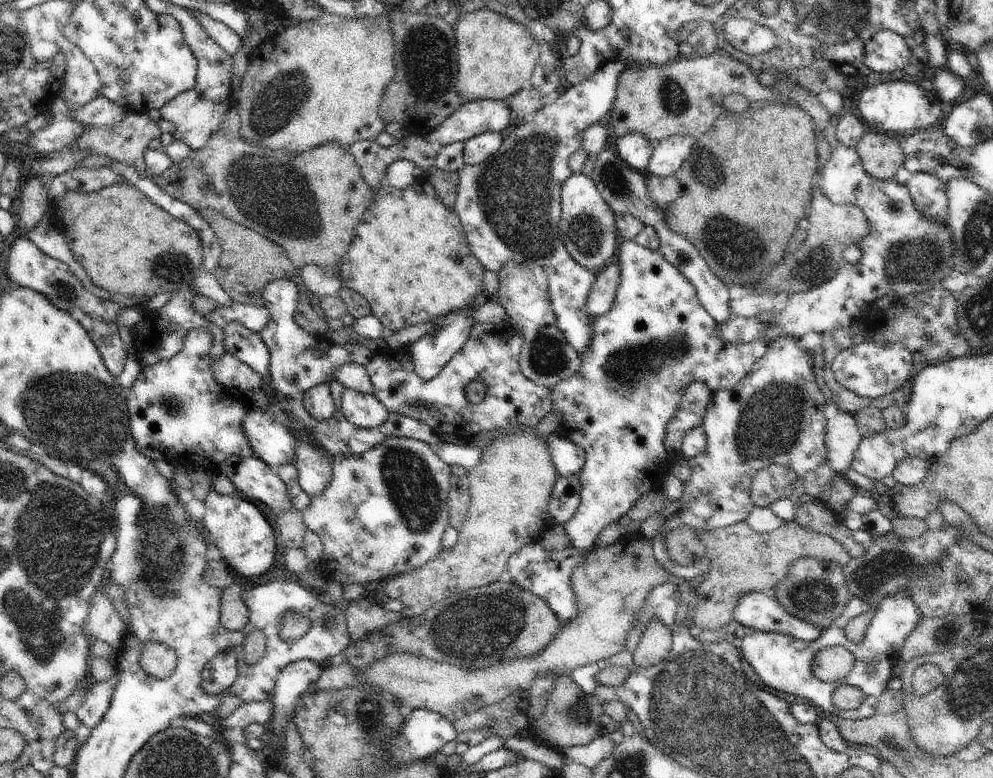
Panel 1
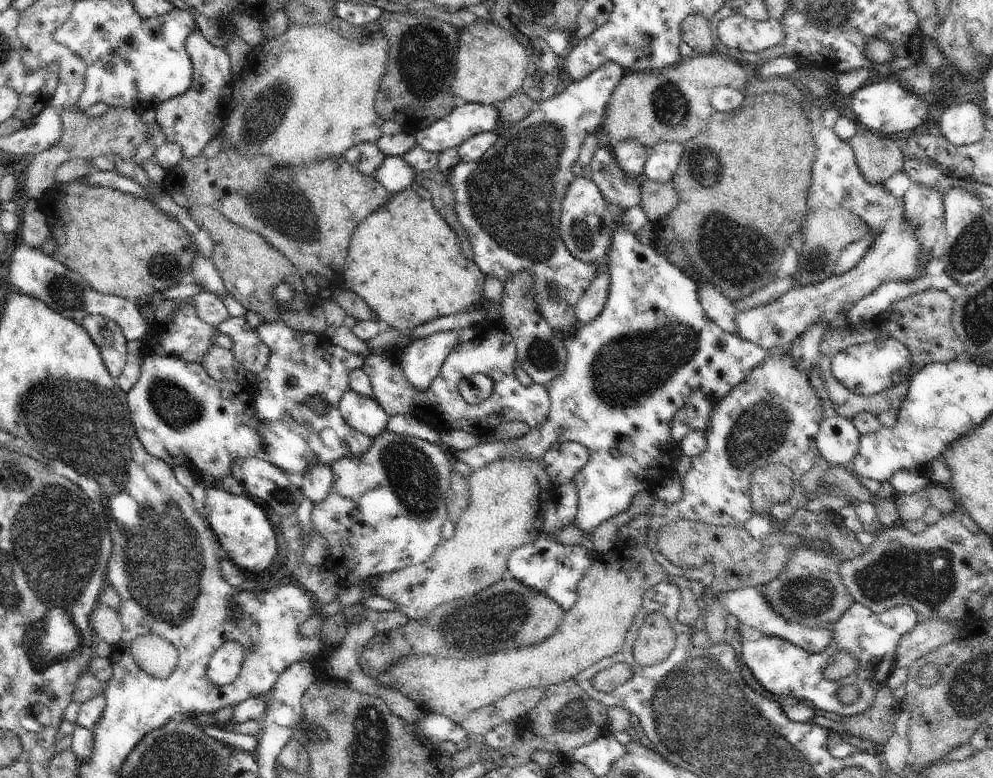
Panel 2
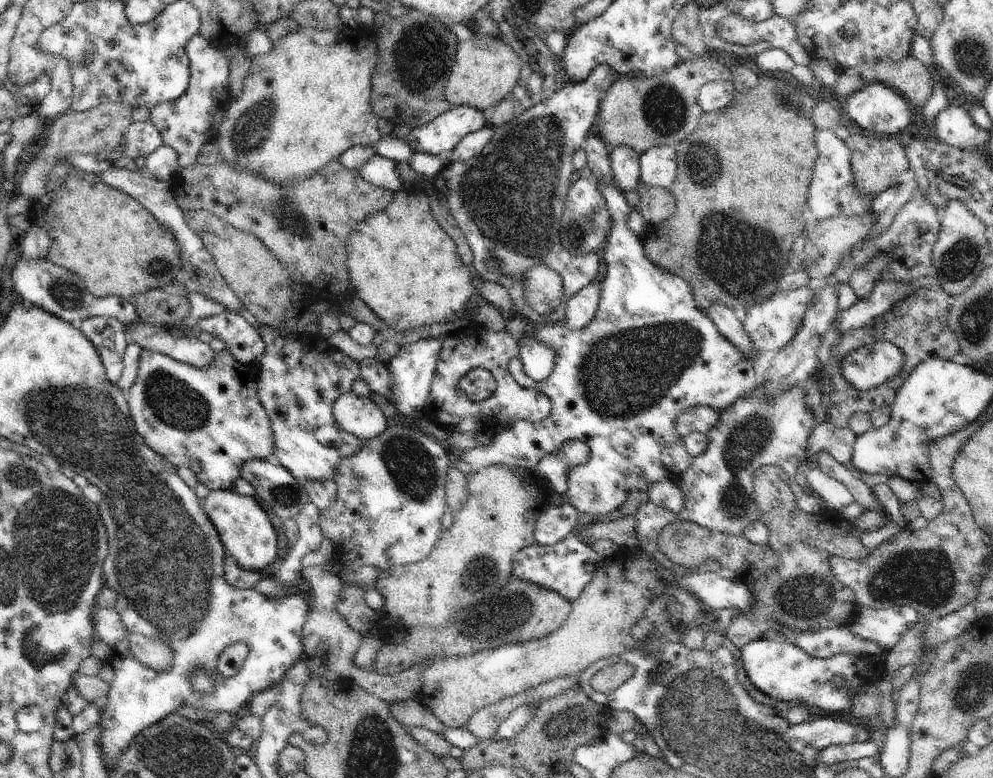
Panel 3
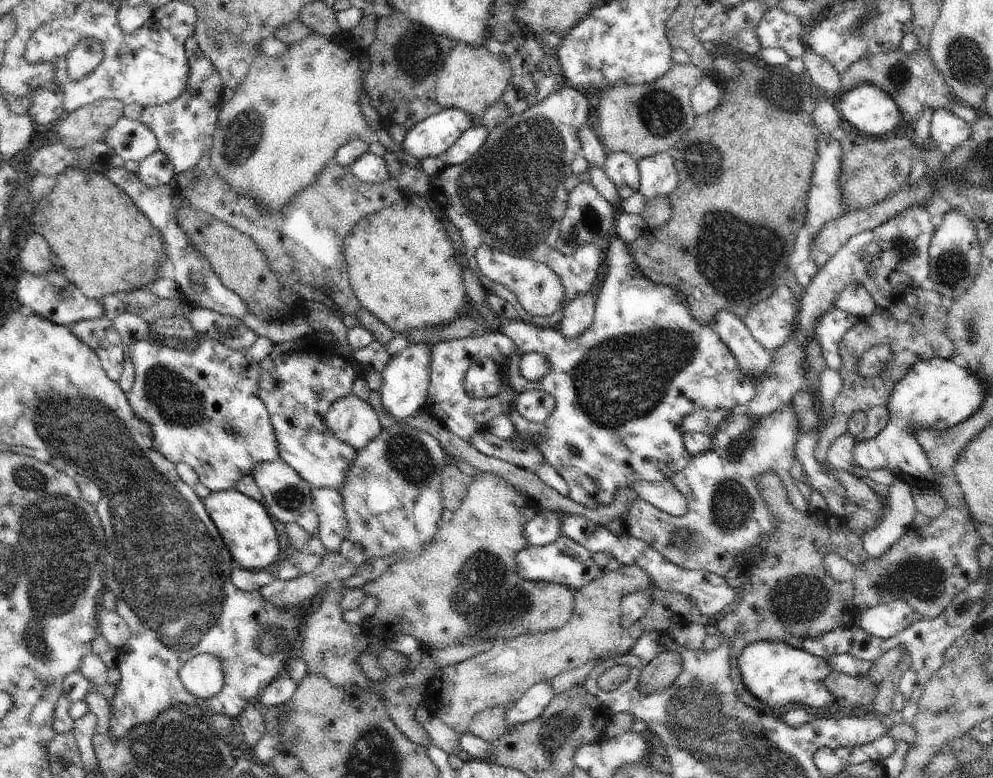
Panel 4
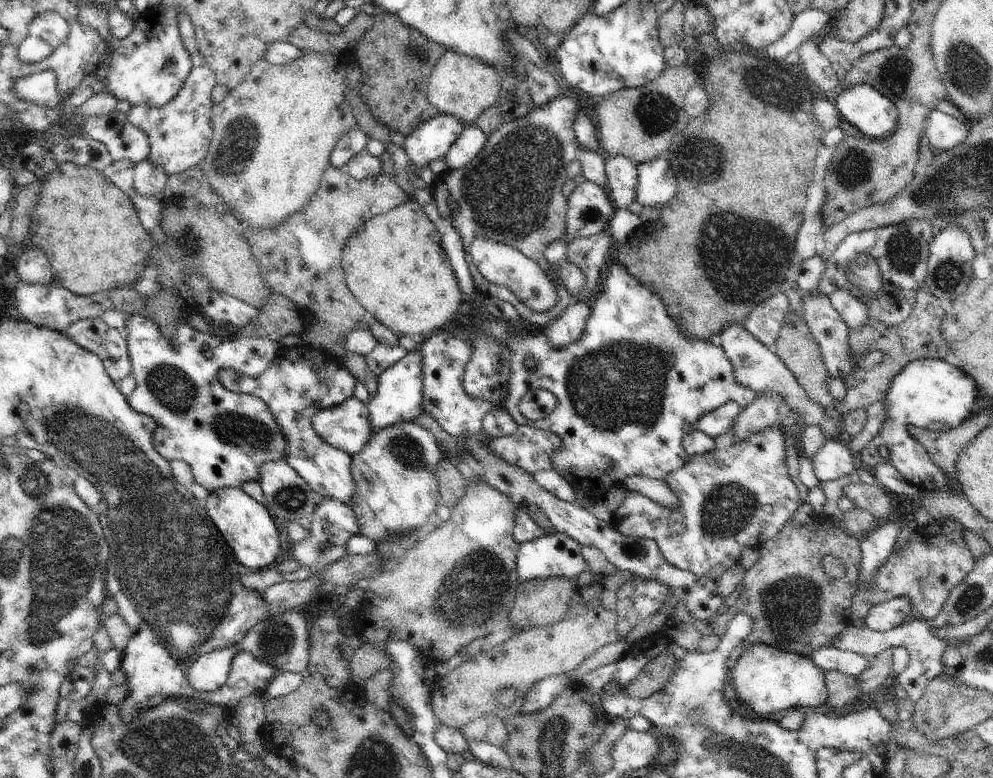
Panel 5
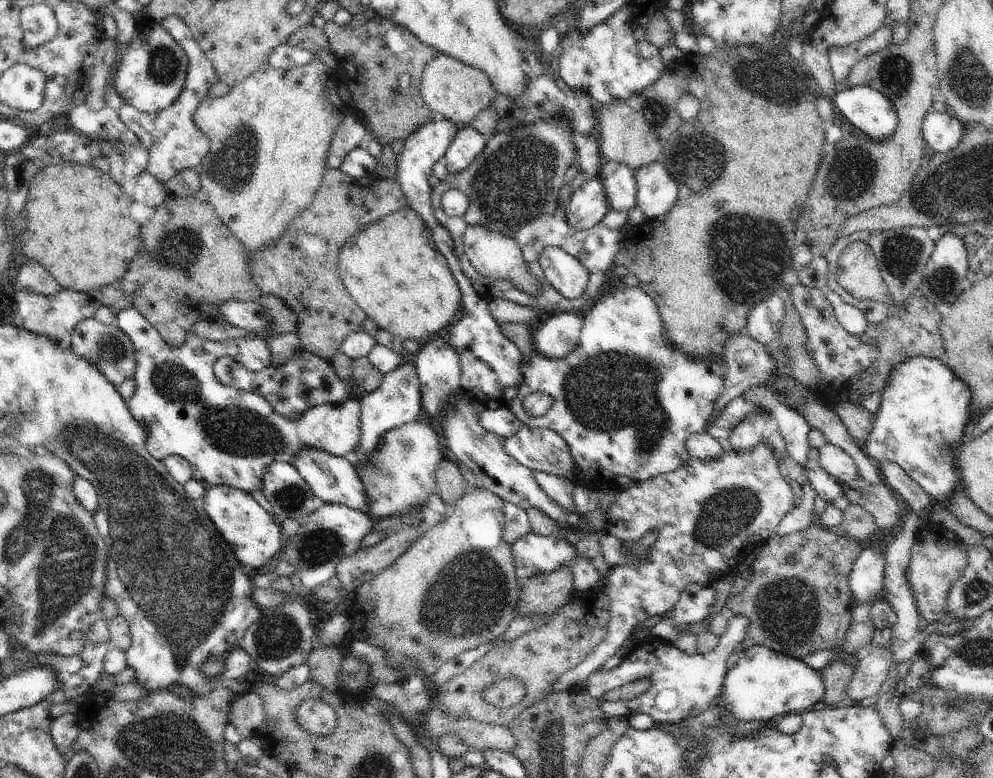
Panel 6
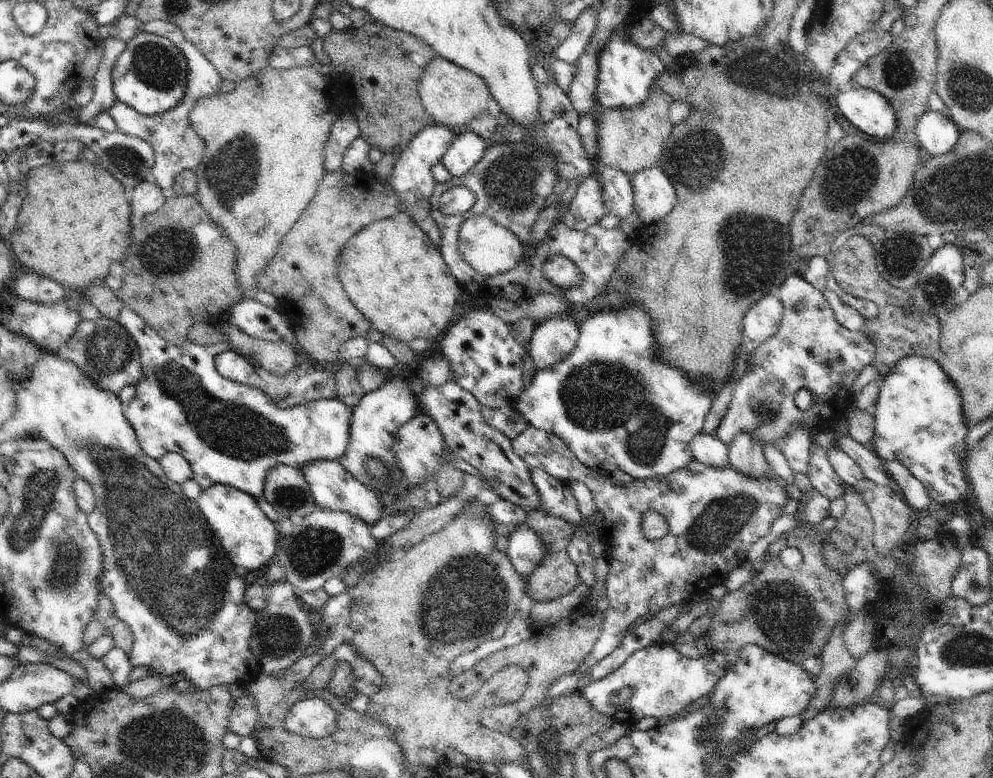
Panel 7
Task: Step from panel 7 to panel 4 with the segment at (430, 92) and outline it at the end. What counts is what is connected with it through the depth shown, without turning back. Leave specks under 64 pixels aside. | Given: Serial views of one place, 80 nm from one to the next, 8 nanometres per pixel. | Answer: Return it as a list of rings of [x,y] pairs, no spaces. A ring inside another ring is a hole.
[[[460,41],[450,51],[438,74],[435,99],[444,109],[465,110],[471,118],[478,119],[482,112],[501,98],[514,74],[514,68],[508,59],[500,59],[484,45],[473,47]]]

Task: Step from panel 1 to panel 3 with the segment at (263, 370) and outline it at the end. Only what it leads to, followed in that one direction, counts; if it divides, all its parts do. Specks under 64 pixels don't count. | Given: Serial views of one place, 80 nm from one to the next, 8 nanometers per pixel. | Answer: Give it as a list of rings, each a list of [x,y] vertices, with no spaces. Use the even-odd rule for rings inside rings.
[[[222,309],[219,315],[200,319],[196,325],[213,334],[219,346],[226,342],[226,348],[238,362],[259,365],[265,355],[266,342],[257,328],[236,312]]]

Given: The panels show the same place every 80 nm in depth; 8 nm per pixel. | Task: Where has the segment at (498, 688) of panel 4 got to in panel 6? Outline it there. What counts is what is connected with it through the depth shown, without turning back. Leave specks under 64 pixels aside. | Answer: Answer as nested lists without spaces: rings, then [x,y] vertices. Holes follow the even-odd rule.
[[[601,584],[589,593],[574,593],[570,601],[549,623],[522,634],[514,642],[510,642],[510,646],[496,647],[470,668],[462,670],[462,674],[440,687],[434,695],[439,698],[442,710],[447,710],[450,717],[472,718],[482,723],[510,726],[516,714],[522,714],[524,710],[548,697],[554,682],[581,664],[600,642],[604,642],[611,618],[609,611],[610,598]],[[508,677],[526,686],[522,701],[509,710],[495,708],[490,702],[484,702],[484,690],[488,690],[496,680]]]

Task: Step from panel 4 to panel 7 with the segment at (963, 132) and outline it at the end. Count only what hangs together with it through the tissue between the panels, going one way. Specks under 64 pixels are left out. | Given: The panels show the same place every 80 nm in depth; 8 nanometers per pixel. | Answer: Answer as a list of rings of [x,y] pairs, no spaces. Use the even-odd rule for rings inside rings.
[[[931,110],[919,118],[915,131],[925,156],[932,157],[950,152],[962,133],[945,112]]]

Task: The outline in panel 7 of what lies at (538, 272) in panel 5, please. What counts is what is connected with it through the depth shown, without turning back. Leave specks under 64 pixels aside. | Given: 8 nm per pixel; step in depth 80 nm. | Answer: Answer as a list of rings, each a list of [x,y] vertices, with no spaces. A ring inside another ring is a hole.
[[[485,216],[466,219],[459,230],[457,247],[471,267],[485,276],[505,275],[513,271],[523,257],[521,240],[506,227]]]

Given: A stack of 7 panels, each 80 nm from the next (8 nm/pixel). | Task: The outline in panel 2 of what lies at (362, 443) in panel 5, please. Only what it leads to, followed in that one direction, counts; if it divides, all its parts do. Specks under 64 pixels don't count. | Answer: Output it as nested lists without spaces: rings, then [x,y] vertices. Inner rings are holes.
[[[482,322],[463,330],[463,338],[458,346],[446,357],[439,375],[422,391],[415,389],[403,374],[398,356],[394,354],[369,355],[362,370],[370,378],[372,396],[358,394],[348,390],[341,396],[337,404],[344,420],[357,431],[372,438],[381,435],[391,416],[403,414],[418,414],[439,418],[442,426],[464,431],[468,434],[486,434],[490,428],[498,428],[506,422],[526,422],[530,427],[541,425],[548,416],[551,398],[544,385],[532,383],[523,385],[516,376],[517,344],[513,336],[502,323]],[[482,373],[489,376],[493,382],[491,395],[477,405],[466,402],[460,394],[458,385],[463,378],[471,374]]]

